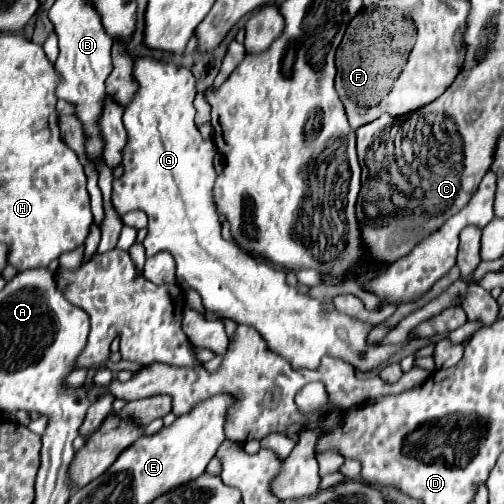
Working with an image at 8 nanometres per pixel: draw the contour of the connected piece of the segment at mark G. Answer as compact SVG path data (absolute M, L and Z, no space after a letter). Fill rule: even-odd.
M148 56L134 58L132 76L138 82L134 98L124 106L124 128L128 132L128 146L124 146L124 176L112 184L112 204L118 214L130 210L142 210L148 216L148 234L142 240L146 248L146 258L156 252L170 252L176 260L176 284L180 288L192 288L200 294L206 310L218 312L224 318L234 320L236 324L252 326L266 340L268 348L282 358L286 358L292 368L318 368L324 356L340 358L354 366L360 372L372 372L380 366L386 366L388 360L402 350L402 344L378 344L368 342L368 334L374 328L354 316L342 314L338 310L324 310L324 306L310 298L298 294L296 288L286 284L286 272L276 270L268 264L258 262L240 246L226 242L220 234L220 222L216 206L212 206L212 182L216 172L212 160L216 156L216 146L206 144L202 134L194 124L194 76L188 68L172 62L156 62Z

